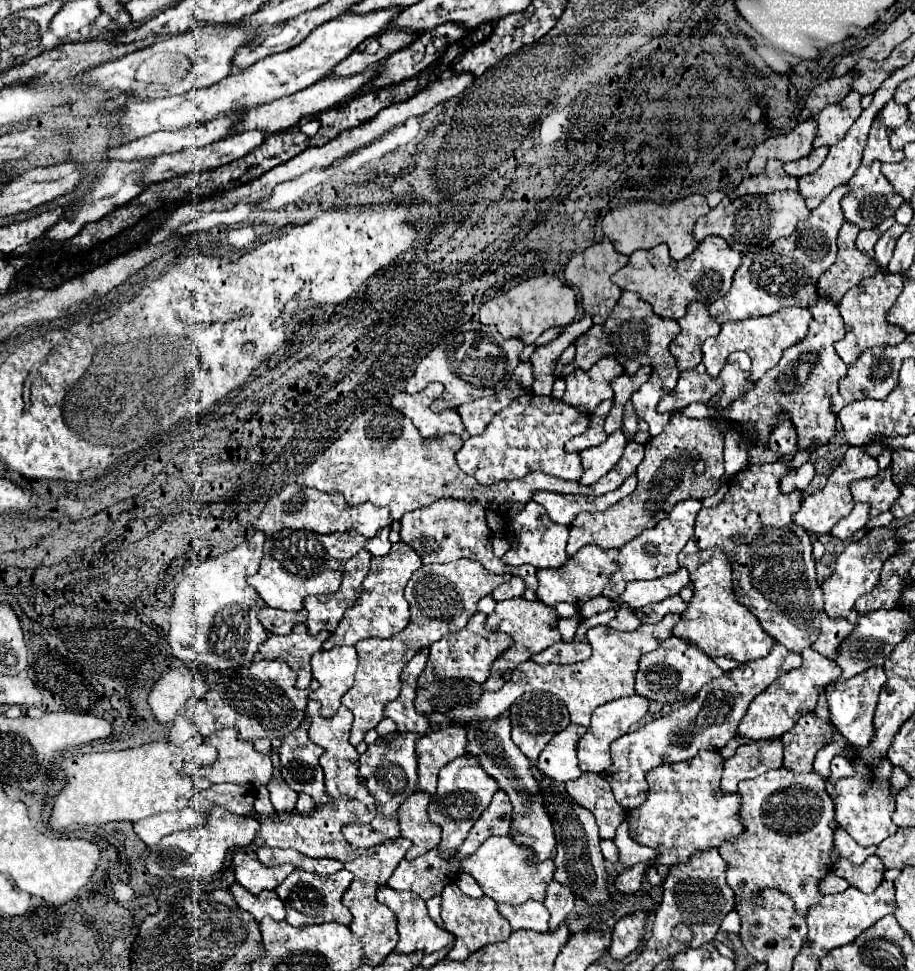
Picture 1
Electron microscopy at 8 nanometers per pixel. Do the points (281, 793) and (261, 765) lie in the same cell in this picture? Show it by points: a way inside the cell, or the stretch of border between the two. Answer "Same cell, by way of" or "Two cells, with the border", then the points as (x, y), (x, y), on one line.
Two cells, with the border (258, 748), (258, 750), (263, 755), (268, 755), (273, 762), (273, 778), (272, 782), (270, 782), (270, 784), (268, 784), (267, 787)

